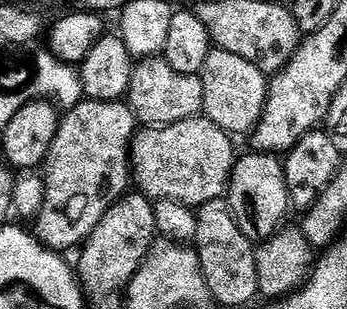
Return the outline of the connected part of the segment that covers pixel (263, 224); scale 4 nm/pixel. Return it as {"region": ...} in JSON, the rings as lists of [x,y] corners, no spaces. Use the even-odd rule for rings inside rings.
{"region":[[[272,153],[251,154],[241,154],[232,164],[232,178],[228,180],[226,198],[238,229],[242,229],[247,239],[263,241],[279,231],[287,220],[284,218],[290,214],[290,204],[283,162]]]}

